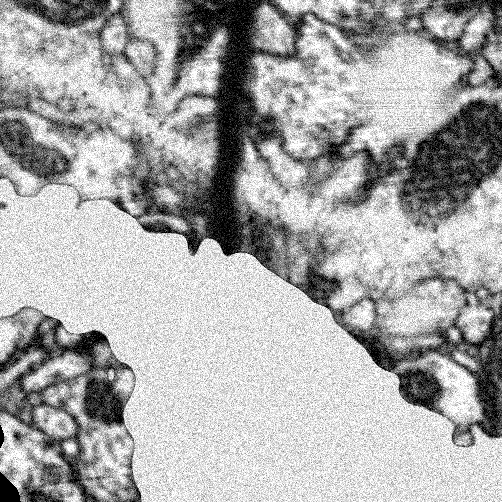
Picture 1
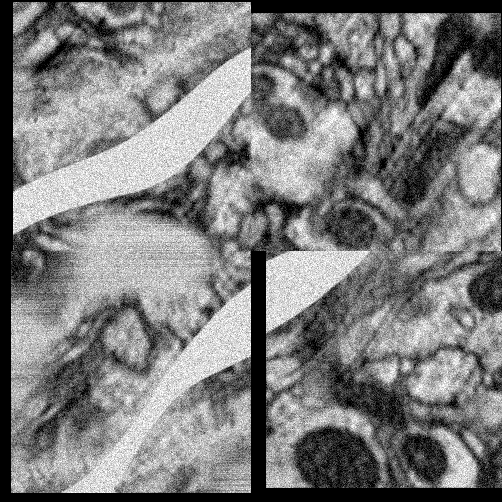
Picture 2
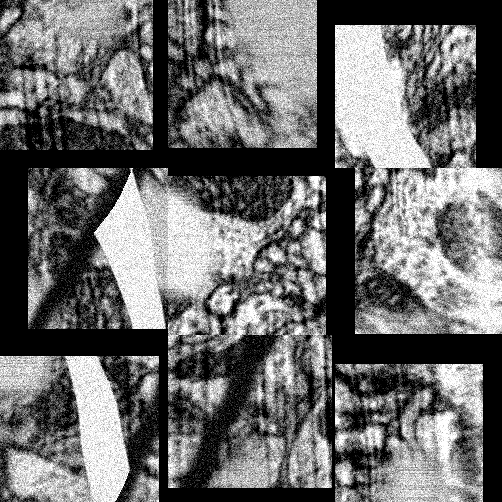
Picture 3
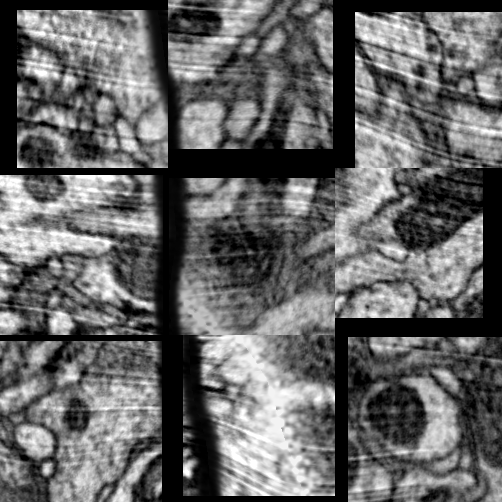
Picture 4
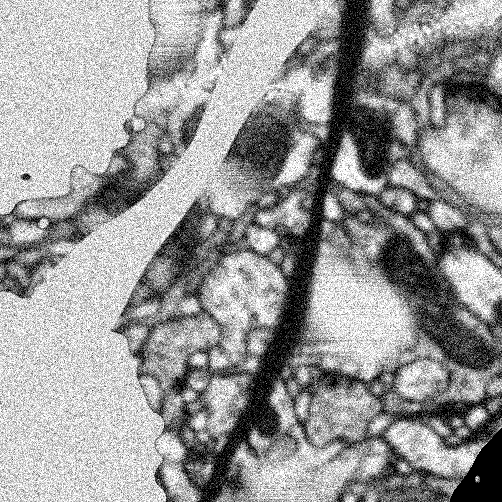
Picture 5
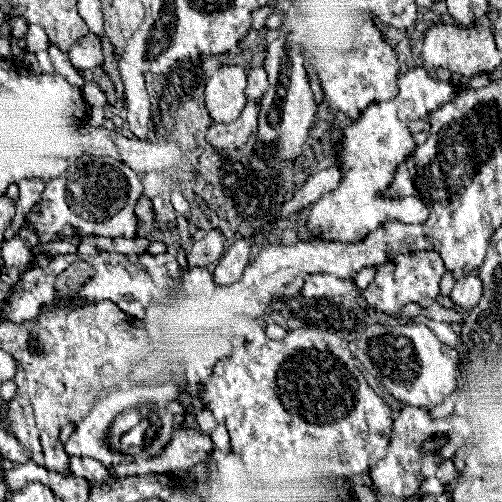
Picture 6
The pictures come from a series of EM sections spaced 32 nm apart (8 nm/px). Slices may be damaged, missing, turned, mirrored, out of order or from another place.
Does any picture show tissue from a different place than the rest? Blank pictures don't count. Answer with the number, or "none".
5

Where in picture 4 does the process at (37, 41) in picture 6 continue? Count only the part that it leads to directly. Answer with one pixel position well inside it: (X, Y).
(105, 113)

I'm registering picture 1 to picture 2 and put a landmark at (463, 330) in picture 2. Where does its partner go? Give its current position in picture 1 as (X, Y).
(440, 256)

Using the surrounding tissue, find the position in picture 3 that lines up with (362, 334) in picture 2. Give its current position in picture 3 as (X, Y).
(48, 476)

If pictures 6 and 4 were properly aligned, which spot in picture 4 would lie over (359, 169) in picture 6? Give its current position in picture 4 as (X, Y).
(346, 205)

